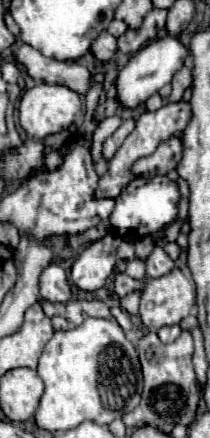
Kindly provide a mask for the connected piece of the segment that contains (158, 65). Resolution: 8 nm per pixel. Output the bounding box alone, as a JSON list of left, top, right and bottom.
[116,36,188,108]

